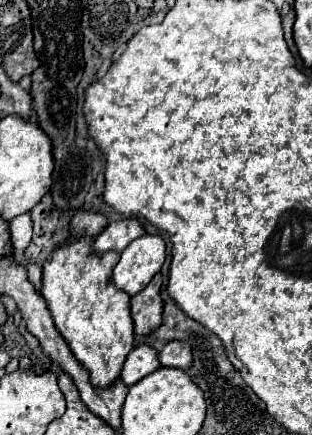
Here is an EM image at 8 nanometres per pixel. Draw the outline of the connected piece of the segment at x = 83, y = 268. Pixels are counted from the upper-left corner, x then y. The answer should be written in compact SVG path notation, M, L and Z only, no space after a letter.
M95 237L69 239L65 245L53 251L43 263L43 285L41 295L55 319L55 327L63 333L77 361L89 371L95 387L107 387L113 383L125 357L133 349L135 333L129 311L129 295L115 287L111 271L119 261L117 253L93 255Z

